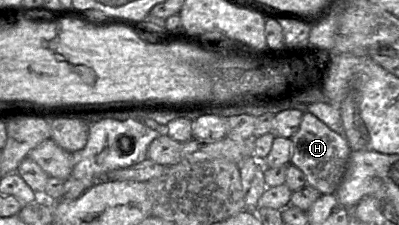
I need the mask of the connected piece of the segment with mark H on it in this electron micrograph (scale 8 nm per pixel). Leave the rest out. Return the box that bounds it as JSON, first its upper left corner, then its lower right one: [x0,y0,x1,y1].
[290,112,351,195]

